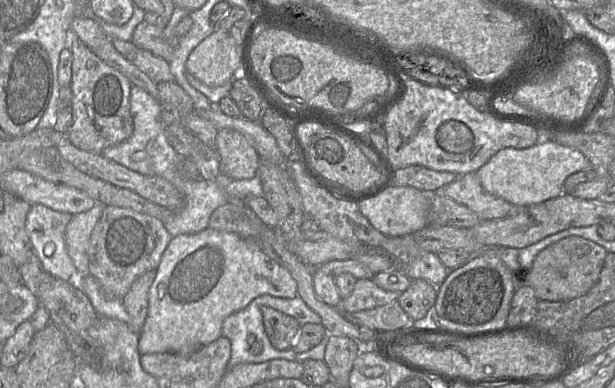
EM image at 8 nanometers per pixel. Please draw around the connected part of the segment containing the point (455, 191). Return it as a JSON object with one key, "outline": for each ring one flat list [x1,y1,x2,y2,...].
{"outline":[[476,172,458,175,454,181,441,189,447,197,475,212,481,220,505,218,524,208,486,192]]}

